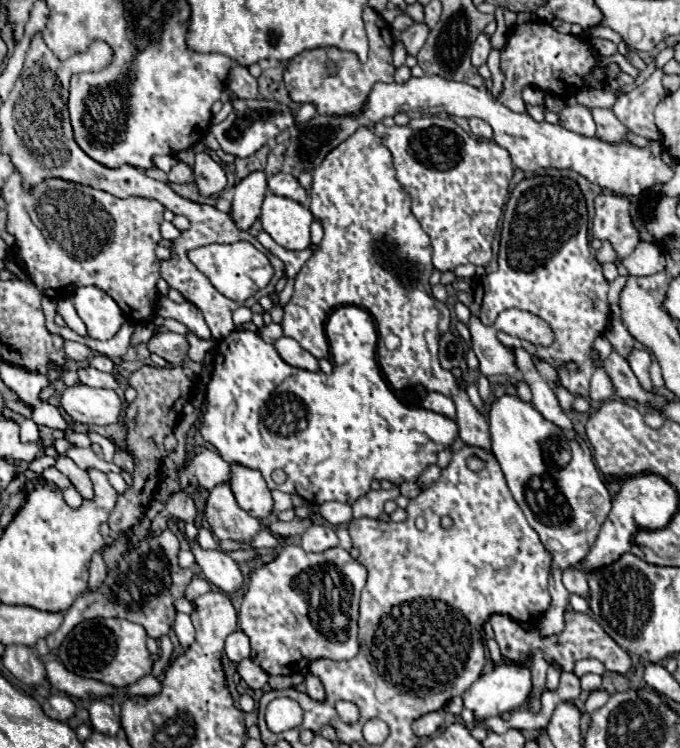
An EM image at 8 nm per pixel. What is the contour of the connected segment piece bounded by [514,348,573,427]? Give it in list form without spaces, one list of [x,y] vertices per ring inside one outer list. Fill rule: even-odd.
[[[523,348],[514,351],[517,366],[519,367],[523,381],[529,385],[531,393],[533,393],[533,405],[537,407],[537,411],[545,417],[551,419],[551,423],[555,423],[557,427],[573,427],[569,417],[561,411],[559,401],[553,393],[553,389],[549,387],[549,383],[539,375],[530,354]]]

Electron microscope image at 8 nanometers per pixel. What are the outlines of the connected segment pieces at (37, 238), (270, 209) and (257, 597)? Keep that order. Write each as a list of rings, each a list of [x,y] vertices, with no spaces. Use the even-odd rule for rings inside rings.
[[[13,171],[3,183],[1,195],[9,213],[7,231],[15,237],[15,249],[11,247],[11,255],[15,251],[15,255],[25,263],[29,279],[35,283],[35,287],[39,287],[41,293],[61,293],[61,289],[73,287],[73,283],[77,287],[95,285],[115,299],[129,321],[145,323],[151,319],[151,315],[155,315],[155,303],[159,297],[155,284],[160,278],[160,263],[155,250],[162,240],[159,227],[165,211],[159,201],[145,197],[119,199],[111,193],[59,177],[49,177],[27,189],[17,171]]]
[[[269,193],[263,201],[261,207],[263,229],[273,237],[275,243],[289,251],[301,251],[311,245],[309,237],[311,221],[313,221],[311,211],[293,199]]]
[[[283,545],[279,555],[253,569],[249,573],[249,585],[247,591],[243,595],[241,601],[241,609],[239,609],[239,627],[243,629],[243,633],[251,639],[251,659],[255,659],[255,663],[259,663],[259,667],[263,671],[267,671],[269,675],[295,675],[301,673],[305,667],[309,667],[313,661],[325,657],[325,659],[333,659],[333,661],[341,661],[341,659],[353,659],[359,653],[359,643],[357,643],[357,609],[359,609],[359,595],[365,587],[365,579],[367,579],[367,569],[349,555],[349,551],[345,551],[343,547],[331,547],[327,551],[321,553],[307,553],[301,549],[301,545]]]

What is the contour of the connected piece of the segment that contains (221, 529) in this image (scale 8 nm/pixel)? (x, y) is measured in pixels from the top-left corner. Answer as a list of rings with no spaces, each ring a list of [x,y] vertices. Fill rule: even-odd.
[[[221,483],[209,491],[205,517],[215,539],[251,541],[251,537],[261,529],[259,521],[239,507],[229,483]]]

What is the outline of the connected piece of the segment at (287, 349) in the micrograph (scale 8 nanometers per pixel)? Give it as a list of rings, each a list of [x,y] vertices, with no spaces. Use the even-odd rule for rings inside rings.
[[[281,337],[273,343],[273,347],[277,349],[279,357],[289,363],[291,367],[297,367],[297,369],[307,369],[307,371],[317,371],[319,365],[317,365],[317,359],[307,353],[295,339],[291,337]]]

